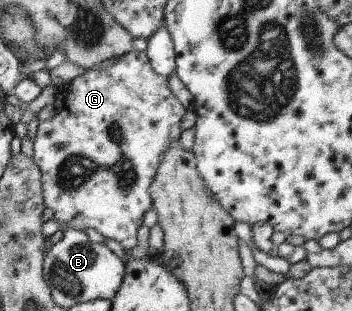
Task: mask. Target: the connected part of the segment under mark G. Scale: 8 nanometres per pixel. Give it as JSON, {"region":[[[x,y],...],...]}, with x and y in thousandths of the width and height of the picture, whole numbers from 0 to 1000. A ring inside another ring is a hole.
{"region":[[[369,161],[364,170],[344,177],[330,206],[310,215],[270,219],[270,225],[253,225],[213,248],[188,273],[176,270],[156,283],[153,315],[156,370],[151,370],[151,379],[111,392],[91,450],[88,505],[114,547],[125,662],[151,675],[151,704],[176,727],[176,746],[188,733],[210,733],[236,746],[241,733],[267,733],[287,759],[338,778],[352,804],[378,797],[395,781],[386,765],[386,740],[401,723],[406,685],[429,662],[432,643],[420,605],[446,553],[460,495],[474,482],[474,473],[506,460],[514,424],[509,386],[514,386],[514,373],[526,367],[528,354],[480,293],[474,251],[440,238],[423,193],[418,193],[412,164]]]}

